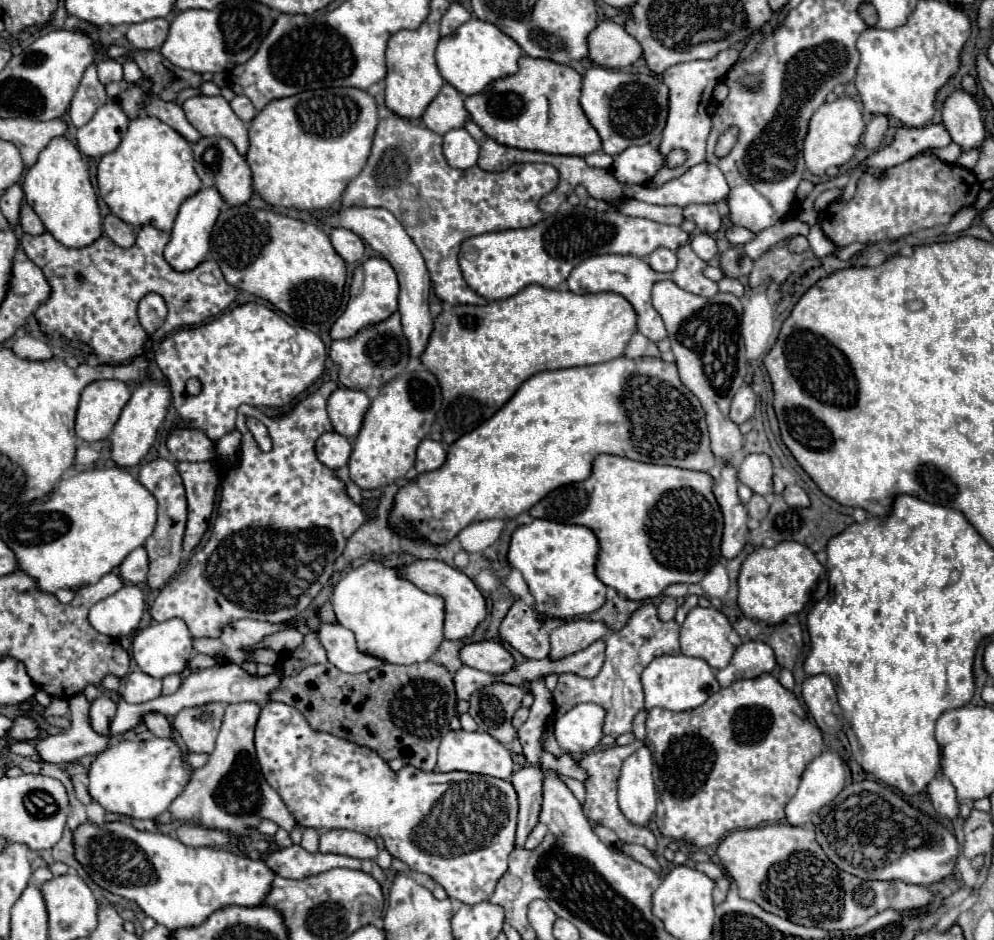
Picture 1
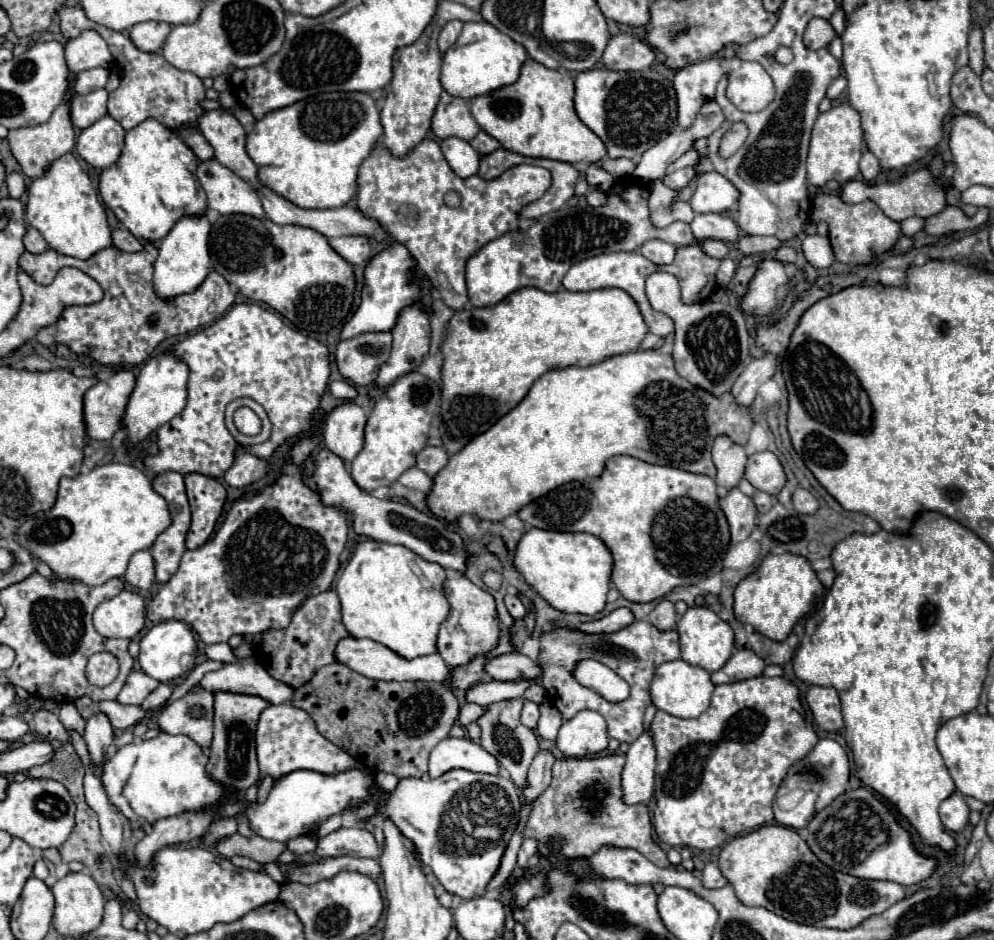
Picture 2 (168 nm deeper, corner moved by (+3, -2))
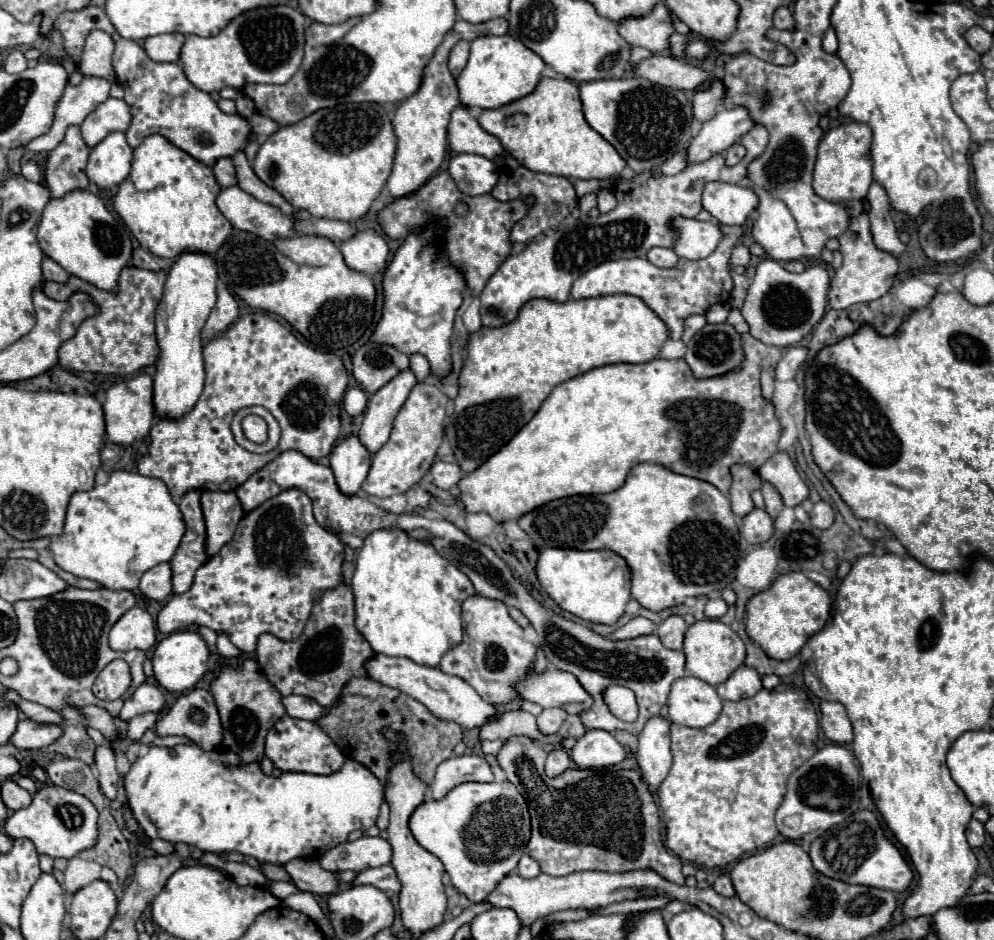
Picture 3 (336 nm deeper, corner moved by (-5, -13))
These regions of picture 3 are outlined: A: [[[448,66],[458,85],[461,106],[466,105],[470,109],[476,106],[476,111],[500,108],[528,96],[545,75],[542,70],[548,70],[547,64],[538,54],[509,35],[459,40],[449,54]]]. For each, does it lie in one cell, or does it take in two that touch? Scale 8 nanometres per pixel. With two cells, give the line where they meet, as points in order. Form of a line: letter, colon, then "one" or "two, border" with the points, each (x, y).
A: two, border (470, 41), (467, 61), (456, 79)

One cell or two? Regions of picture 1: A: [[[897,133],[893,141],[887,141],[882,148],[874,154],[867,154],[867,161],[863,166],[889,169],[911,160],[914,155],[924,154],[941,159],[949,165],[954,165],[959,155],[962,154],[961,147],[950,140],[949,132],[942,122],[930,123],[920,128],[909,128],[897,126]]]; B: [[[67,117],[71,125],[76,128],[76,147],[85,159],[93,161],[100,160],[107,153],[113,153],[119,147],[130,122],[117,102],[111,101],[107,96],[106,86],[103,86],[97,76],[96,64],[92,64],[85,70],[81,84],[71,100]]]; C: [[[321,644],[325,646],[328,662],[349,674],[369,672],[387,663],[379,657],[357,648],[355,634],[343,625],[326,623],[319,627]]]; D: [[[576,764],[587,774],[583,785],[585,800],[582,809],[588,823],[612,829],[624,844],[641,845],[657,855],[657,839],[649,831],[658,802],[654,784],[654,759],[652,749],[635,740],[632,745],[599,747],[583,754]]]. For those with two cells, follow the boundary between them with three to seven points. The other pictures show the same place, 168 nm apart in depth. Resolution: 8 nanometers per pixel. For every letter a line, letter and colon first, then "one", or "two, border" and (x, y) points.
A: two, border (951, 141), (946, 147), (928, 147), (921, 152)
B: two, border (110, 101), (104, 103), (85, 124), (76, 129)
C: one
D: two, border (644, 744), (622, 763), (616, 791), (620, 811), (635, 824), (650, 825)

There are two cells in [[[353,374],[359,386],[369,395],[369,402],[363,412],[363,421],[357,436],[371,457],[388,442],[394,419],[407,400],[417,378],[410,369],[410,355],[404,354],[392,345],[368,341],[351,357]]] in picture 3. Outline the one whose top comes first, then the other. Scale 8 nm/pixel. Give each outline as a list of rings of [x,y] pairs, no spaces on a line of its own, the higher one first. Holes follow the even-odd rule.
[[[368,341],[351,357],[353,374],[359,386],[371,396],[400,372],[410,369],[410,355],[392,345]]]
[[[406,369],[369,397],[357,436],[371,457],[388,442],[396,414],[416,383],[414,372]]]

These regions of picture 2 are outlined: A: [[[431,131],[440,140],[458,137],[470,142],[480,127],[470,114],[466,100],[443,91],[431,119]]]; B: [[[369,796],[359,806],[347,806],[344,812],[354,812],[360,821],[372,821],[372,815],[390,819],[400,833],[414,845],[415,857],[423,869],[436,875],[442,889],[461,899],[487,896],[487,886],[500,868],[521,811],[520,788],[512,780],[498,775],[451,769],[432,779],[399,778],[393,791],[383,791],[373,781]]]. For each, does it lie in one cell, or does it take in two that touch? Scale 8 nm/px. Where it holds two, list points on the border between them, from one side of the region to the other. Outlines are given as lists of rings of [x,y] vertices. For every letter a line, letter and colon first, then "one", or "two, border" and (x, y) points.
A: one
B: one

